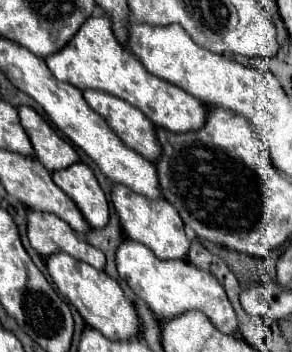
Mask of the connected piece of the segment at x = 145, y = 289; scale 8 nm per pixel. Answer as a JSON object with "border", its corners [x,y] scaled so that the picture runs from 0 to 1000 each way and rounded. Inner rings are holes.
{"border":[[[432,676],[397,716],[397,756],[404,756],[411,790],[432,795],[438,813],[459,824],[459,835],[507,864],[507,875],[527,886],[527,898],[596,903],[644,881],[685,881],[767,949],[801,949],[801,938],[815,932],[808,886],[788,869],[788,852],[781,852],[760,807],[726,778],[692,773],[671,756],[651,756],[651,744],[541,739],[541,733],[527,733],[527,722],[507,699]]]}

